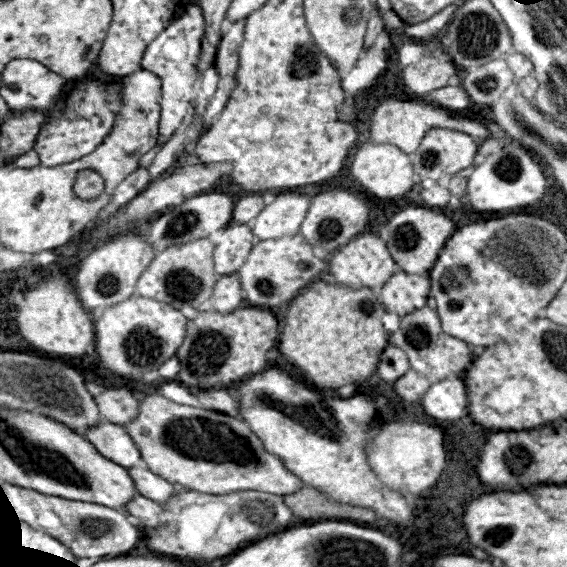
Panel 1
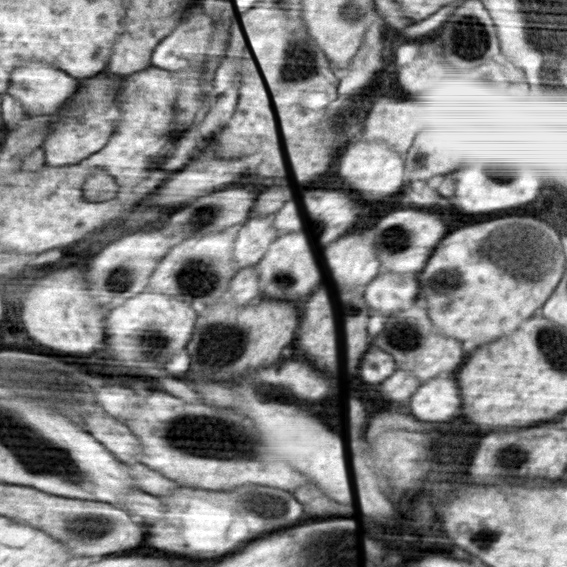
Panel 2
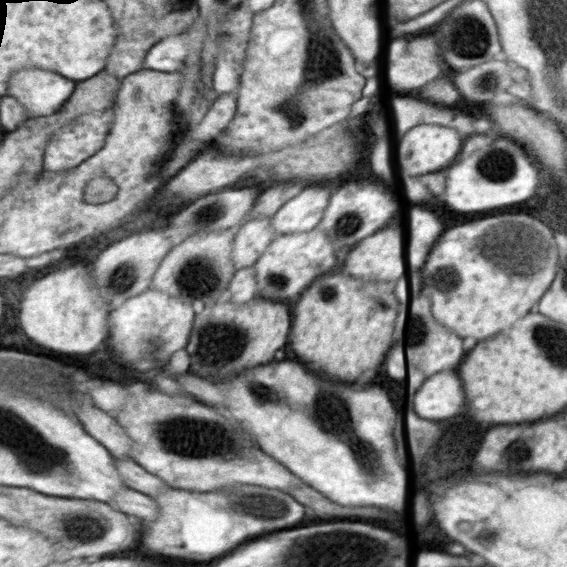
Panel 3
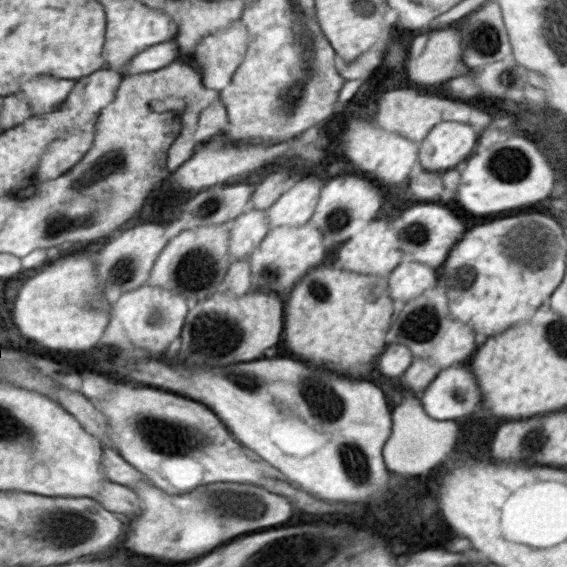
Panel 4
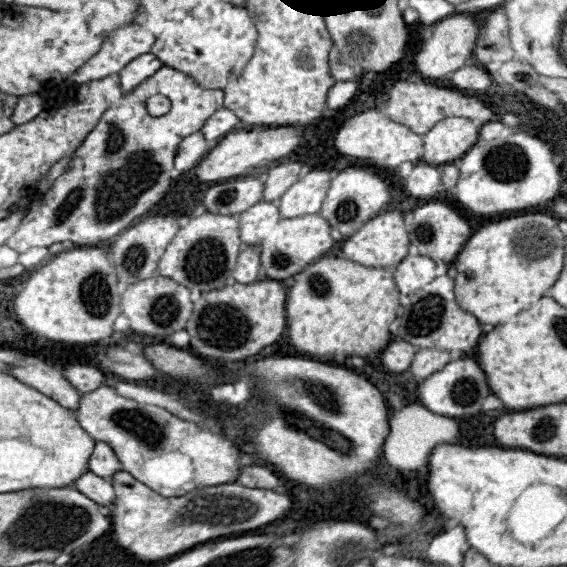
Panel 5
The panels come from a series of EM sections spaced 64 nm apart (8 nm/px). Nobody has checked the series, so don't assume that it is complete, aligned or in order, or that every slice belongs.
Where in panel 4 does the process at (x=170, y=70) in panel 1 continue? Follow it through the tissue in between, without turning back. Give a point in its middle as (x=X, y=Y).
(x=157, y=58)

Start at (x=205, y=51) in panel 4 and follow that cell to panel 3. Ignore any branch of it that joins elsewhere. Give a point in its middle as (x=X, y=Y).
(x=231, y=53)

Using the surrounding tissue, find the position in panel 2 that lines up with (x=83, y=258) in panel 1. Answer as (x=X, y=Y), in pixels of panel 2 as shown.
(x=90, y=256)

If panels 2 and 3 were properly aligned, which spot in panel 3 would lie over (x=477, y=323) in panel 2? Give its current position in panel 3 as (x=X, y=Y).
(x=474, y=322)

